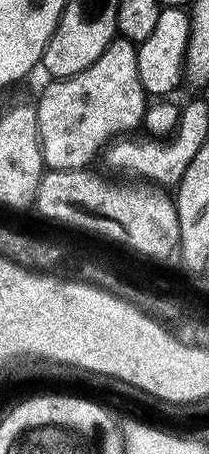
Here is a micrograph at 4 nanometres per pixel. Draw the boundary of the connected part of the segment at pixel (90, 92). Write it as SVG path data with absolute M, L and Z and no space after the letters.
M116 38L81 74L63 80L52 79L51 85L37 99L39 141L43 163L51 170L86 169L91 159L100 155L108 142L131 134L143 122L145 93L137 74L138 47L132 40Z

